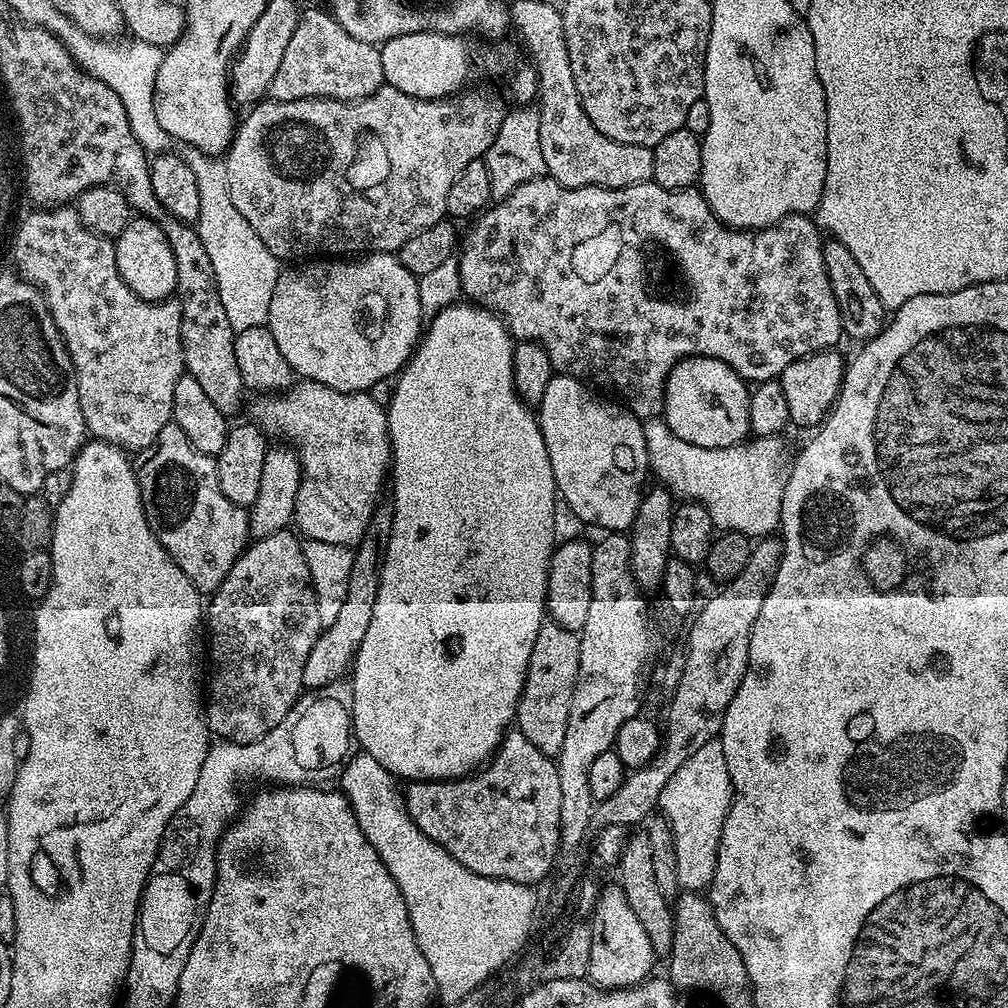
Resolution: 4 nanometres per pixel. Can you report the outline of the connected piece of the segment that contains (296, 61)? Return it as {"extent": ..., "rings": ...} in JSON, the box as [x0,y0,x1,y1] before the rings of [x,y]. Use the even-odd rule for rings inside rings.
{"extent":[268,7,384,100],"rings":[[[305,7],[301,11],[282,63],[274,73],[274,82],[268,87],[269,97],[277,100],[305,100],[315,96],[331,100],[361,100],[384,84],[379,47],[358,42],[358,38],[342,30],[330,12],[320,8]]]}

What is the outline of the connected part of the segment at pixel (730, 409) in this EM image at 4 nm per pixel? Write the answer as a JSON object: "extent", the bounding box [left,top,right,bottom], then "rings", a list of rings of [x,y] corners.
{"extent":[662,356,750,448],"rings":[[[686,356],[674,365],[664,383],[662,419],[682,442],[707,448],[745,443],[750,436],[749,385],[726,362],[709,356]]]}

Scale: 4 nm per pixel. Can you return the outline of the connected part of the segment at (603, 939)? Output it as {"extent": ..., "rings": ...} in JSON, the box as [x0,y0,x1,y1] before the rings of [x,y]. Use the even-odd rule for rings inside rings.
{"extent":[587,882,658,988],"rings":[[[612,882],[599,889],[596,906],[590,913],[593,930],[593,942],[590,949],[590,966],[587,979],[600,988],[633,988],[653,975],[652,967],[658,963],[656,951],[650,946],[650,938],[646,938],[646,930],[642,922],[638,922],[634,910],[630,910],[630,902],[626,902],[626,894],[620,889],[619,883]]]}

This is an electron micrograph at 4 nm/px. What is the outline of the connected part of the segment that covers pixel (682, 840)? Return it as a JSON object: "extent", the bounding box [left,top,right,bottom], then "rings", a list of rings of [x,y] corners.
{"extent":[658,738,732,893],"rings":[[[718,738],[706,742],[702,750],[690,754],[690,758],[686,758],[686,762],[670,774],[670,782],[662,786],[658,808],[672,828],[674,850],[678,854],[678,882],[685,892],[703,893],[711,885],[722,826],[732,805],[732,793],[726,754]]]}

